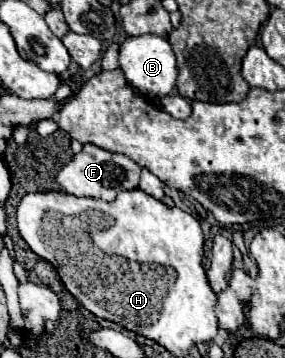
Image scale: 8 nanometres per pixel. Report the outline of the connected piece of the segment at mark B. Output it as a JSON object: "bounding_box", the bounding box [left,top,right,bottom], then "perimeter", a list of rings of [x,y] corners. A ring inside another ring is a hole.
{"bounding_box":[119,35,177,99],"perimeter":[[[159,35],[127,37],[119,49],[119,65],[121,65],[127,81],[141,95],[145,95],[149,99],[161,99],[161,97],[169,95],[175,87],[175,79],[177,79],[175,55],[173,55],[173,49],[165,37],[159,37]]]}

